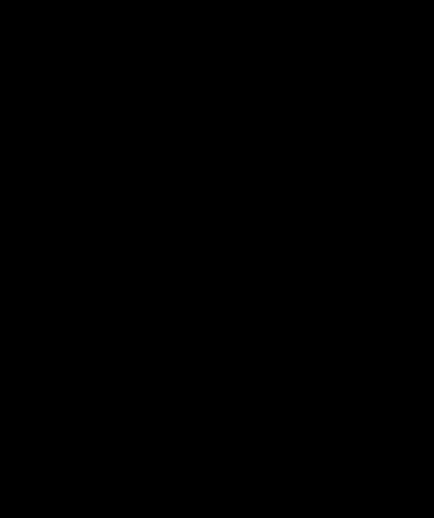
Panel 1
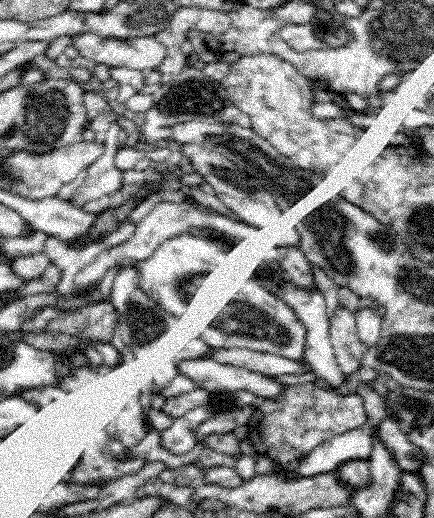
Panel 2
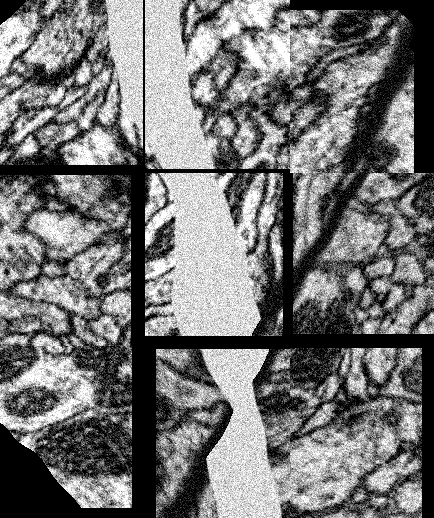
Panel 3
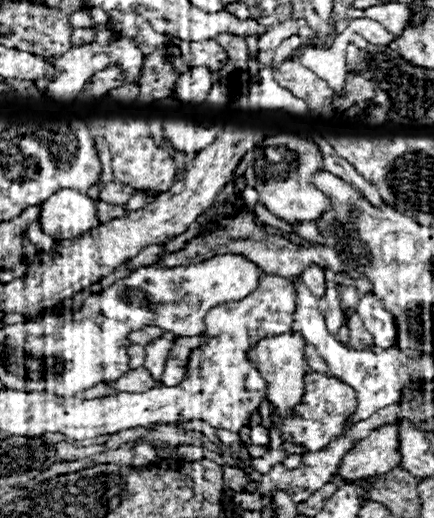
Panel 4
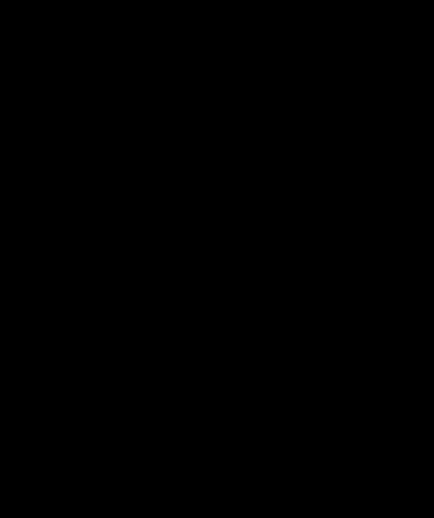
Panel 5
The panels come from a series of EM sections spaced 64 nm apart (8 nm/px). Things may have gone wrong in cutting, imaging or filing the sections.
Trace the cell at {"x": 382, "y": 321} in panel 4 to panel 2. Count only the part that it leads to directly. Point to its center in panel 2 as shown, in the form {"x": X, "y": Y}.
{"x": 369, "y": 324}

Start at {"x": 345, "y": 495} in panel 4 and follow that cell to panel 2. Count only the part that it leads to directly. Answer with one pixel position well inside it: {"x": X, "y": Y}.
{"x": 374, "y": 502}

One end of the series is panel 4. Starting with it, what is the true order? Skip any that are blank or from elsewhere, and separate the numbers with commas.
4, 3, 2

